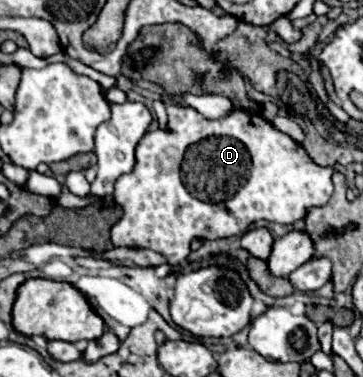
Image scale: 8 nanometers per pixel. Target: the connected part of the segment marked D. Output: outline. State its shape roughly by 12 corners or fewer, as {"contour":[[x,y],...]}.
{"contour":[[166,105],[115,182],[113,246],[293,224],[333,168],[257,112]]}

